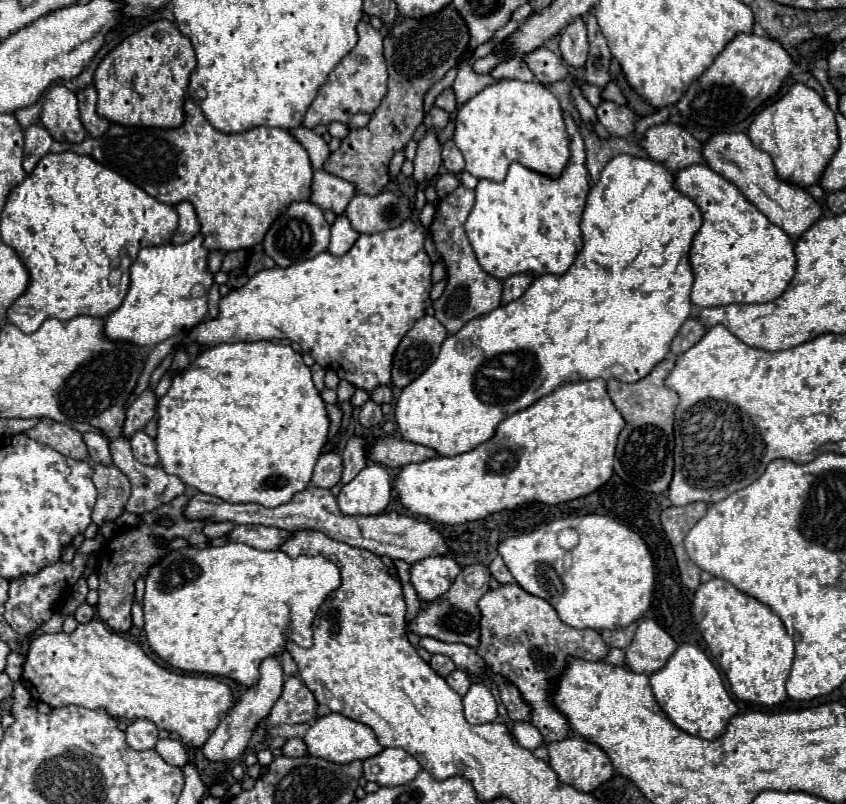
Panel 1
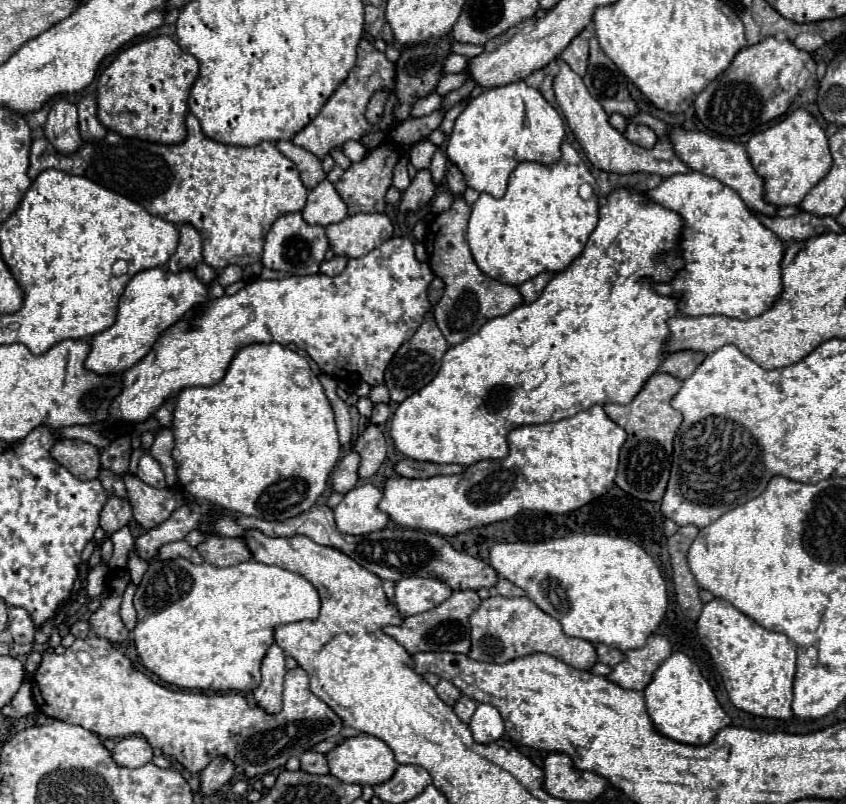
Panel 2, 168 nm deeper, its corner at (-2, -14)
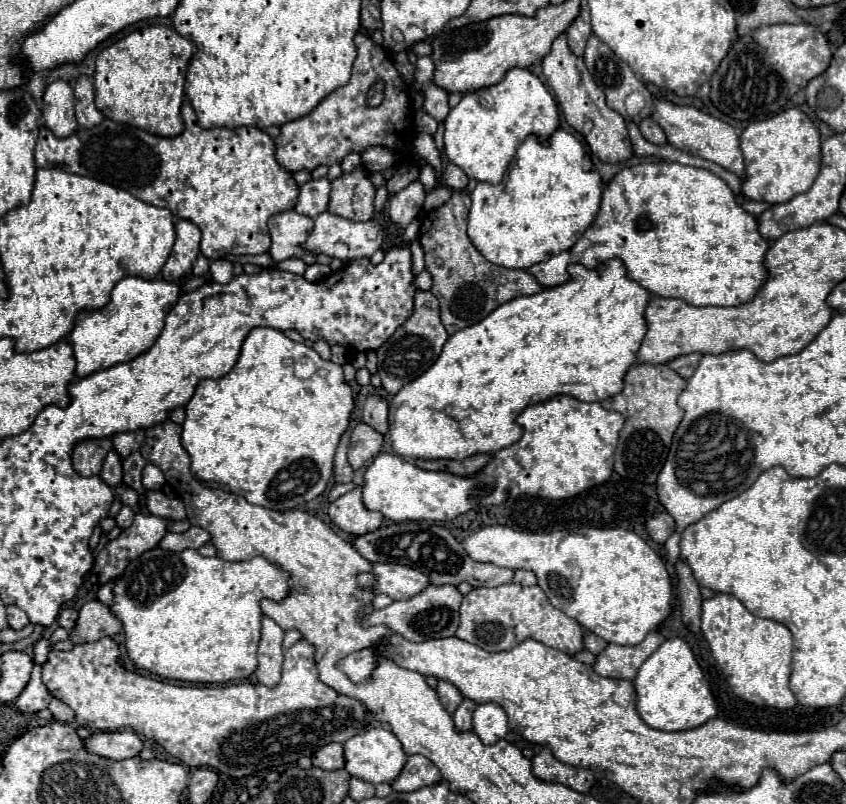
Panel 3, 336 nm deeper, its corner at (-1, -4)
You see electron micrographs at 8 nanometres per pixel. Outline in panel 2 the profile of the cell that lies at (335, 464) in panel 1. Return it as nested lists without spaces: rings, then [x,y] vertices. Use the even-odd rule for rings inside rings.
[[[350,450],[342,460],[340,464],[336,466],[336,470],[332,472],[332,492],[338,492],[338,494],[346,494],[350,492],[356,484],[358,484],[358,454],[354,454],[354,450]]]

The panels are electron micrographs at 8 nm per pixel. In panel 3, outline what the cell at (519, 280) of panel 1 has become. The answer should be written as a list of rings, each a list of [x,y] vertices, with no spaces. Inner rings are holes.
[[[645,162],[623,168],[613,176],[603,190],[603,202],[595,222],[571,250],[531,266],[529,272],[543,286],[559,286],[571,278],[567,272],[571,264],[597,268],[611,258],[621,258],[627,268],[627,278],[641,284],[651,294],[681,298],[691,306],[739,306],[749,302],[767,278],[767,270],[763,266],[767,248],[769,242],[761,238],[755,216],[745,212],[735,202],[735,194],[719,176],[709,170],[683,166],[677,162]],[[641,218],[647,218],[651,224],[649,230],[637,228]]]

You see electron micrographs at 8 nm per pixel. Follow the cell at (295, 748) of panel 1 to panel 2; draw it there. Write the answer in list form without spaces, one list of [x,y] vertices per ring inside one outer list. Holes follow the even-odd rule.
[[[304,752],[300,756],[300,770],[308,772],[308,774],[328,774],[326,756],[316,754],[316,752]]]

